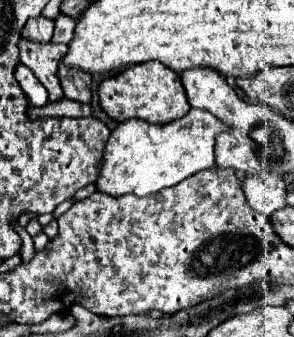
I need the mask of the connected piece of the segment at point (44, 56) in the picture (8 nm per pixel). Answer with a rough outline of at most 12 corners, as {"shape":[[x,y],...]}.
{"shape":[[19,41],[21,63],[47,87],[63,97],[57,65],[67,45]]}

